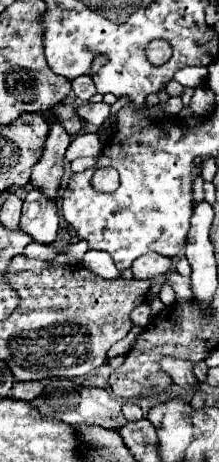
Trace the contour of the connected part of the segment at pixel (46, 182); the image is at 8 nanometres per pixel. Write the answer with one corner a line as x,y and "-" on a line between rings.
51,122
43,158
41,162
37,162
31,174
31,186
41,190
53,202
59,200
59,188
61,188
63,172
65,172
63,156
65,156
69,142
71,142
71,136
63,130
63,126
59,126
59,122

